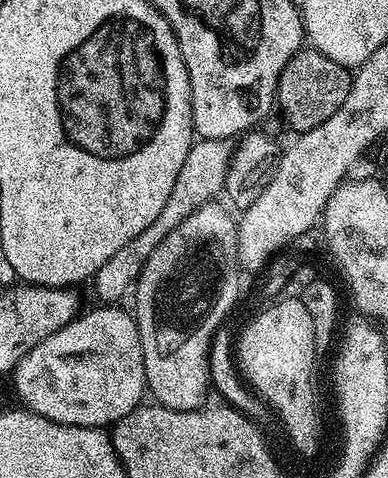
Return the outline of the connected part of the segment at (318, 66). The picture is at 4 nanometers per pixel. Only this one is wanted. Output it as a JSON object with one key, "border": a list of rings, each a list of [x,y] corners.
{"border":[[[311,46],[301,47],[286,62],[286,66],[280,75],[280,81],[276,87],[275,103],[278,112],[284,115],[284,120],[293,128],[293,133],[299,134],[306,130],[314,130],[314,126],[322,126],[330,114],[346,102],[346,94],[350,94],[353,73],[343,68],[338,62],[323,56],[317,48]]]}

